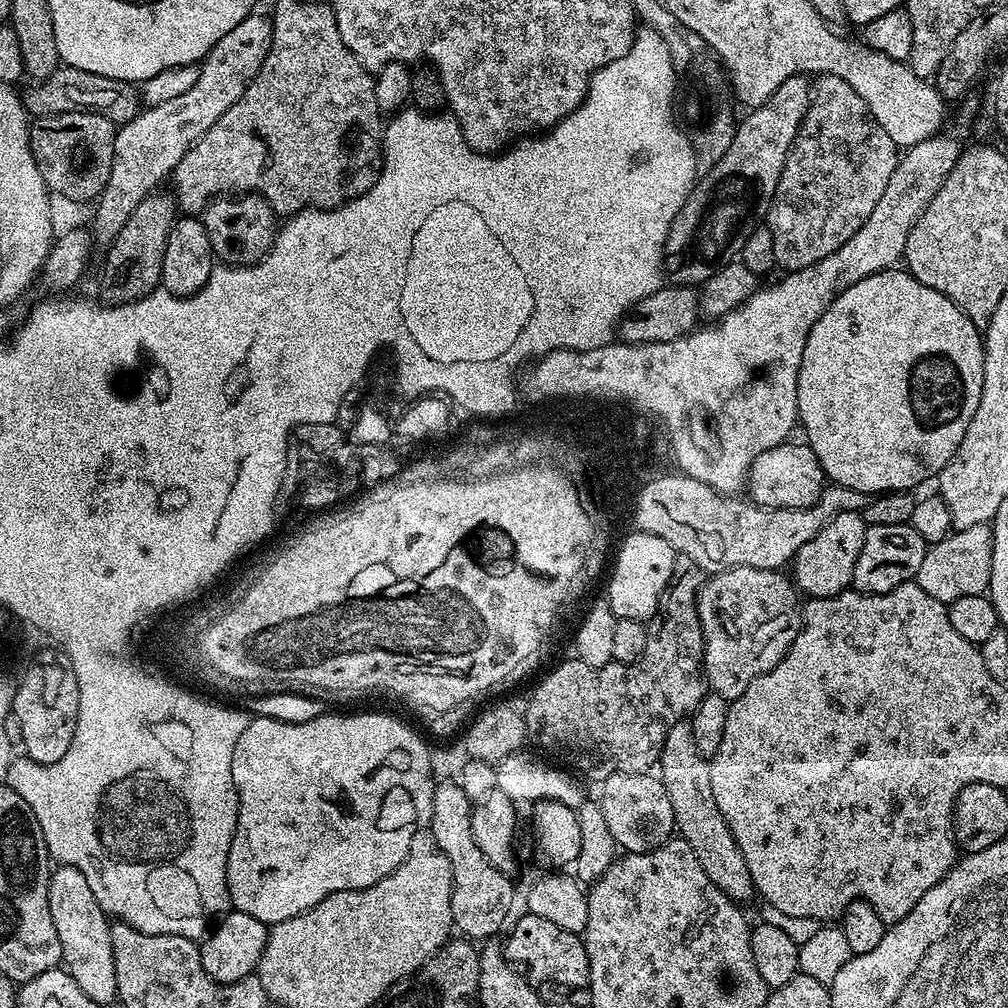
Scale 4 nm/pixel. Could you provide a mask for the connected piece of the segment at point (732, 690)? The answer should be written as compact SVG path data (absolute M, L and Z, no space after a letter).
M738 566L705 579L696 605L704 635L704 678L711 691L729 702L736 700L753 678L782 662L802 627L802 608L796 596L793 581L771 568Z

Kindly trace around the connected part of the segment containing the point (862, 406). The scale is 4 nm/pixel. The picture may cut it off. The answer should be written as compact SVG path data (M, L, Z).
M906 270L896 271L870 274L870 278L862 278L862 282L854 282L854 286L850 286L836 297L834 303L822 314L822 318L814 322L806 338L806 346L802 350L802 366L798 370L796 414L802 432L804 428L803 439L814 450L825 477L831 483L869 494L916 490L923 480L928 480L931 476L932 479L939 477L940 471L952 461L952 456L958 450L966 434L966 426L970 426L978 410L978 402L982 398L984 342L981 329L962 309L954 306L954 302L950 302L946 294L930 286L922 286L922 282L915 280Z

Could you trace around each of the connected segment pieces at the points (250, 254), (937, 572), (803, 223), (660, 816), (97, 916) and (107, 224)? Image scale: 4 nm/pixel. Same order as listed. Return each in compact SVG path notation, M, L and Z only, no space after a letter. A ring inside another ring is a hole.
M225 194L204 207L202 219L213 257L228 266L260 263L278 235L278 216L259 194Z
M979 524L949 532L942 542L931 545L918 566L914 583L922 586L930 598L952 604L958 598L982 596L988 591L990 566L992 565L992 529L988 524Z
M823 74L811 81L804 121L792 139L792 149L782 166L778 186L767 205L766 226L774 238L774 258L781 269L784 267L788 272L796 272L799 268L810 266L826 258L826 254L834 254L838 246L850 242L850 238L858 234L862 222L870 218L870 210L874 210L878 198L882 198L886 182L890 182L894 167L892 152L894 145L890 134L878 126L868 112L866 102L854 94L849 84L837 76Z
M639 772L638 774L610 774L599 785L598 803L610 834L614 834L617 849L629 852L649 852L659 844L665 844L673 835L676 823L666 786L659 775Z
M69 864L51 869L48 878L48 902L50 918L54 918L54 930L58 930L58 942L62 942L62 964L78 982L78 990L101 1006L108 1006L117 999L114 978L114 954L110 946L112 924L107 912L102 910L94 890L86 883L82 870Z
M253 12L242 20L237 26L234 26L229 33L224 34L222 38L215 43L211 50L207 53L204 59L199 65L199 74L198 80L194 82L194 85L190 86L189 90L186 90L185 93L181 94L180 97L170 98L169 101L162 102L159 106L154 107L145 107L142 111L138 112L135 118L131 119L130 122L121 125L117 131L114 142L114 161L111 163L110 178L107 179L107 184L104 187L103 191L97 197L95 206L96 214L92 222L92 228L90 227L90 234L93 238L93 243L101 248L107 247L109 244L112 244L114 238L118 236L119 230L122 230L122 227L125 226L126 222L129 221L131 214L134 212L138 202L144 200L145 196L149 195L159 184L160 180L164 181L171 175L172 170L176 168L178 162L185 156L188 152L188 149L191 148L194 141L196 141L201 134L210 128L242 96L244 93L244 88L246 85L256 76L257 71L261 68L261 64L264 61L266 54L269 53L269 50L272 48L272 22L267 15L260 15L259 12Z

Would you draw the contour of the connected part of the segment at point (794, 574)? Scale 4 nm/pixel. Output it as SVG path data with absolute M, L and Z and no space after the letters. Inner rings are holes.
M840 512L798 554L790 563L790 576L795 587L805 597L837 596L851 585L854 562L858 562L858 550L862 550L862 538L865 530L864 517L860 512Z

